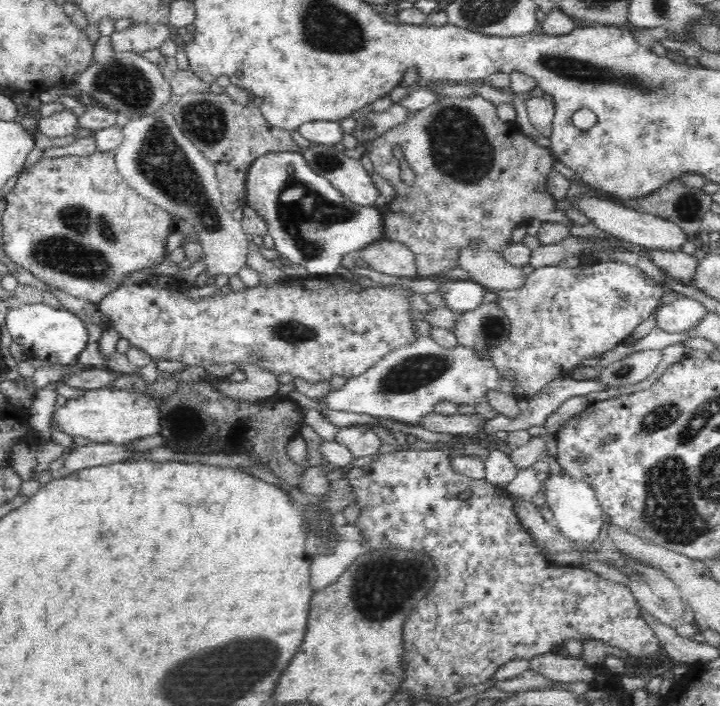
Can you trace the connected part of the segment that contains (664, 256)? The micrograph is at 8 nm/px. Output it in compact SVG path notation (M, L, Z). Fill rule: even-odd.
M650 251L650 260L657 264L658 267L666 271L670 277L674 277L676 281L680 281L682 285L689 286L693 284L694 274L698 269L698 259L690 254L685 254L682 251L663 252Z

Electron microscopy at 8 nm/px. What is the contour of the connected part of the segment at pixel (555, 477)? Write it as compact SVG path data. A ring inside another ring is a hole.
M550 473L542 486L545 491L545 501L553 511L554 524L558 531L585 545L598 539L598 534L603 529L604 511L590 485L566 473Z

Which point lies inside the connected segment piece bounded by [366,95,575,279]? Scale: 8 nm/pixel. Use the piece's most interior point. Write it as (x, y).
(476, 177)

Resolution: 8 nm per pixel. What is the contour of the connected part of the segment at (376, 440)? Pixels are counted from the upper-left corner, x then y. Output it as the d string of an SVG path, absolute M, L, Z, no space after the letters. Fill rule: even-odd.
M366 425L340 428L335 441L348 447L352 451L353 458L364 458L370 454L377 454L378 449L382 446L380 438Z

